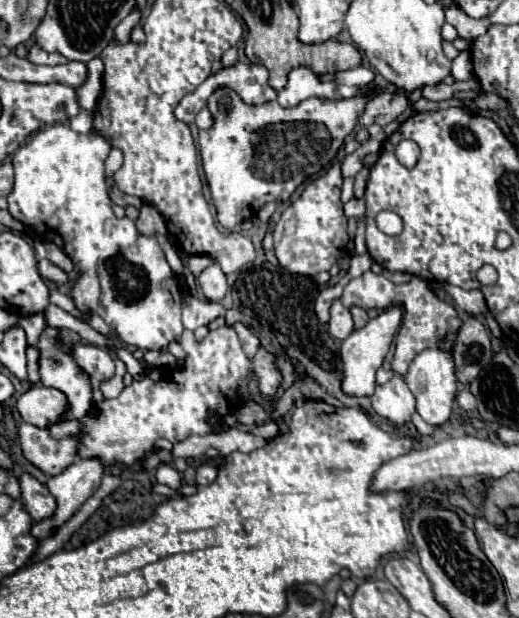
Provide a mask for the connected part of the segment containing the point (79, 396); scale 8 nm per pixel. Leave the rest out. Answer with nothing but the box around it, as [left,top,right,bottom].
[38,326,92,422]

